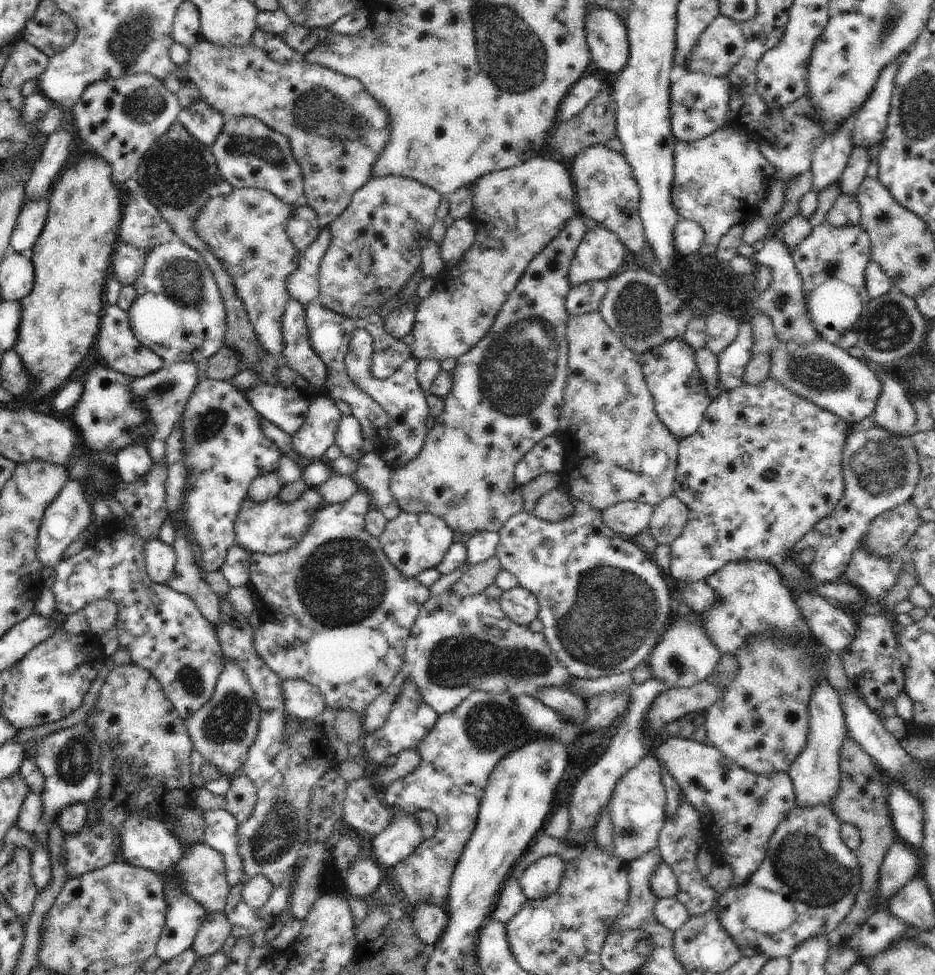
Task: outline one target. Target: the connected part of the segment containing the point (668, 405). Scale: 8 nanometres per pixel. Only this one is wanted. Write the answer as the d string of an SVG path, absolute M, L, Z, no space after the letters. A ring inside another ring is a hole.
M674 338L642 354L638 362L644 375L644 382L654 397L655 411L660 420L674 434L676 440L683 441L692 436L700 428L704 413L711 403L704 390L704 382L700 378L694 350L683 338Z

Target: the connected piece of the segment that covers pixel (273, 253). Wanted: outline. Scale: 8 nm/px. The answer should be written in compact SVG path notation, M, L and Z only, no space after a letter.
M233 188L227 195L215 193L200 210L194 230L208 244L234 282L256 336L265 352L277 356L284 350L283 314L290 299L288 278L300 264L301 253L290 242L286 224L297 205L280 200L266 189Z

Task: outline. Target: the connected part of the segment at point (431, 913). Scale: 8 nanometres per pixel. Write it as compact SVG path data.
M420 902L416 908L405 905L407 916L411 917L413 926L426 946L436 946L440 936L448 926L446 911L439 906L432 906L428 902Z

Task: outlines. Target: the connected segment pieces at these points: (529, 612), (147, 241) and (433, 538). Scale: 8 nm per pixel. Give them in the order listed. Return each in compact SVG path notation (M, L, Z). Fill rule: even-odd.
M520 586L503 591L497 601L504 614L507 614L508 618L516 624L528 627L538 616L537 598L529 590Z
M132 192L122 209L118 240L149 251L155 246L174 240L173 230L160 211L144 195Z
M401 511L398 518L388 522L378 538L386 558L396 570L408 578L417 578L422 572L438 566L454 543L454 531L443 518L432 513L407 513Z

